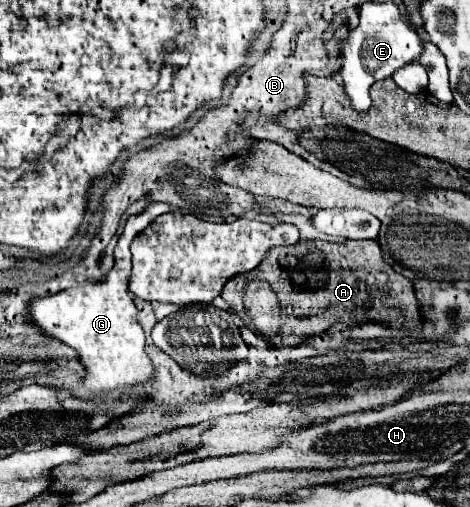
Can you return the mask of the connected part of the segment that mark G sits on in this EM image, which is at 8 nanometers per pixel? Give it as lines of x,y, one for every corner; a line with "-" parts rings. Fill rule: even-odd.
153,201
141,213
127,217
123,233
115,245
115,265
101,281
71,287
47,297
33,297
27,303
27,315
33,317
35,325
39,325
39,331
45,337
57,339
77,351
85,369
83,385
91,395
103,395
113,389
125,391
133,385
153,381
155,377
155,367
145,353
143,327
135,319
137,307
127,289
131,279
129,245
137,233
141,233
157,215
165,211
173,211
173,207
169,203

